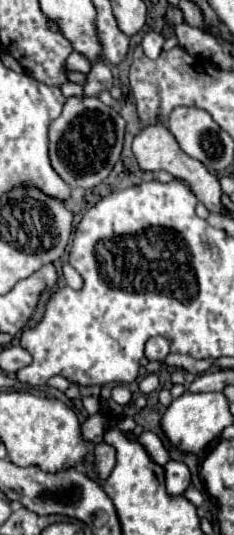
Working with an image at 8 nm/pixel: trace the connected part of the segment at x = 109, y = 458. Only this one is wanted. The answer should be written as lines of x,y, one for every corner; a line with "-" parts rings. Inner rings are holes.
105,441
97,443
97,447
95,447
95,461
97,461
99,477
107,479
109,473
113,471
113,465
115,465
115,447
105,443

